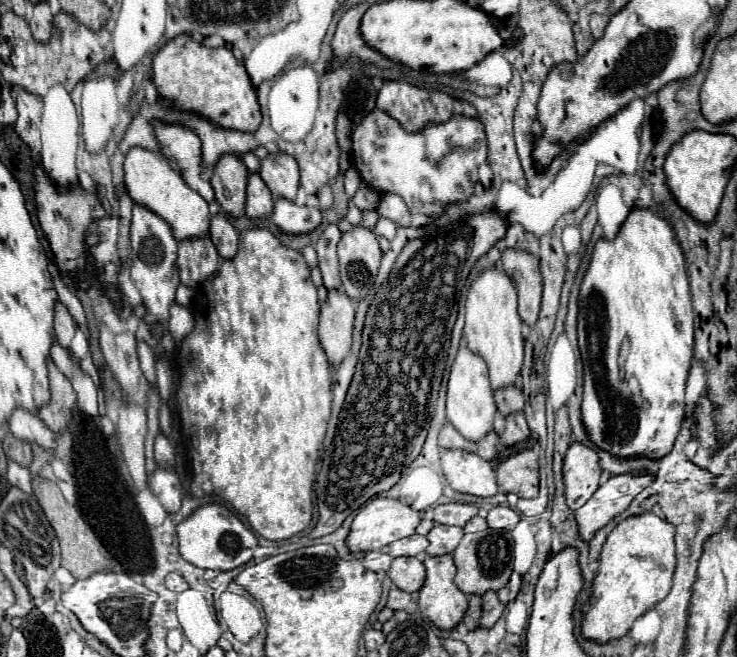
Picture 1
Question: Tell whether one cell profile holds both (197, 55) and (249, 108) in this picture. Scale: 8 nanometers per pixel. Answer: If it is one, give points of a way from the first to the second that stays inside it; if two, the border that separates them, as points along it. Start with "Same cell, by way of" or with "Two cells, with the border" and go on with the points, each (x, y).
Same cell, by way of (235, 88)

